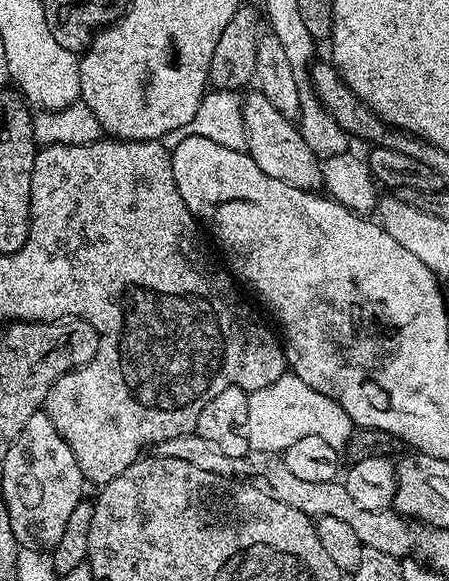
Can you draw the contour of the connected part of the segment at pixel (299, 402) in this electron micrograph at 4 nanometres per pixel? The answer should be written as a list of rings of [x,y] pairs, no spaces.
[[[286,374],[271,382],[271,386],[263,386],[263,390],[249,393],[247,402],[247,438],[249,447],[255,452],[284,453],[291,442],[299,442],[299,438],[323,438],[330,446],[338,450],[355,431],[353,419],[339,406],[332,396],[319,394],[307,382],[303,382],[292,374]]]

